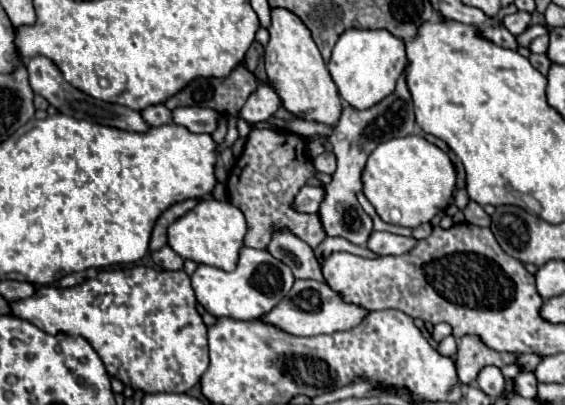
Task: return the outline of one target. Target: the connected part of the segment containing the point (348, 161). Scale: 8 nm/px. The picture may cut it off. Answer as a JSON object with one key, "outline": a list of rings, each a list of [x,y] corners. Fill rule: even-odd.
{"outline":[[[401,74],[395,92],[385,100],[381,100],[379,104],[367,110],[357,110],[353,106],[343,108],[341,118],[335,124],[333,134],[329,136],[329,144],[333,146],[333,154],[337,156],[337,170],[333,174],[333,182],[325,186],[327,196],[325,196],[325,202],[321,202],[321,210],[319,210],[321,222],[329,236],[343,236],[357,246],[367,244],[373,232],[373,220],[369,214],[365,214],[365,210],[361,208],[355,196],[363,188],[361,172],[365,168],[367,156],[377,148],[377,144],[397,136],[409,136],[413,132],[415,132],[415,112],[413,112],[413,100],[405,82],[405,74]]]}

